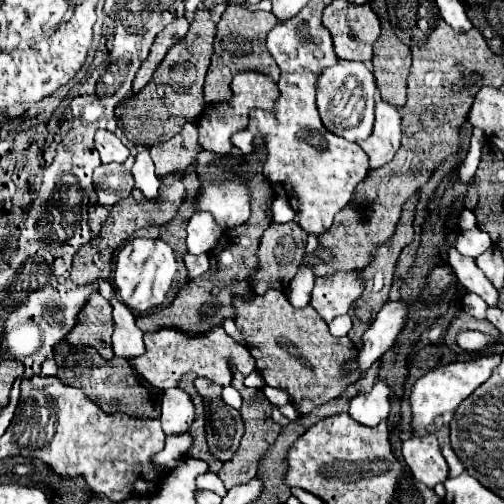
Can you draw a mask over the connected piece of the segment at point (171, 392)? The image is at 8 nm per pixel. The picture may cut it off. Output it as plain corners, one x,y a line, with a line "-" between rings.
167,389
161,399
161,417
159,417
165,435
183,433
193,421
193,403
189,395
179,389

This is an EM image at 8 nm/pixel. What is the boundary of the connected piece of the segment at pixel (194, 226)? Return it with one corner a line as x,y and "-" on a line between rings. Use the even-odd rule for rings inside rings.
199,211
191,217
187,225
187,249
193,255
209,253
217,241
221,239
221,227
215,223
213,215
207,215
205,211

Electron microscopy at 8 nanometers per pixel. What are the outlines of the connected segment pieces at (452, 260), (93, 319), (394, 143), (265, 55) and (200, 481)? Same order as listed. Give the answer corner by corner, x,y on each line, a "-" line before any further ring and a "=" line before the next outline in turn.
455,247
449,249
449,255
447,255
447,261
449,265
457,271
457,277
461,281
461,285
471,291
471,293
477,293
489,307
497,307
497,301
499,301
499,291
491,285
491,281
483,275
483,271
475,265
475,259
471,257
465,257
461,255
=
93,293
83,311
79,313
77,325
67,335
67,341
71,345
95,347
103,359
113,359
111,335
113,335
111,305
101,297
101,293
=
381,97
375,103
375,125
373,133
359,143
359,147
369,155
369,169
379,169
389,163
399,149
401,139
401,111
=
227,5
221,21
217,23
217,37
215,37
215,53
211,57
211,65
205,77
205,101
217,103
231,99
231,77
239,71
259,71
275,81
279,79
279,67
271,53
265,47
265,37
269,29
273,29
279,19
273,13
265,11
249,11
243,5
=
203,473
203,475
199,475
197,477
197,487
199,489
211,489
211,491
215,491
219,495
225,495
227,493
223,481
215,473

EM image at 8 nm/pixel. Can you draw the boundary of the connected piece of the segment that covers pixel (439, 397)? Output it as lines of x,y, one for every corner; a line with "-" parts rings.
499,355
479,357
479,359
471,359
471,361
457,361
457,363
449,363
449,365
431,369
427,375
417,379
417,383
413,385
411,399
409,399
411,409
413,409
413,433
425,435
427,425
431,425
435,417
443,415
447,411
455,411
463,399
467,399
479,385
483,385
491,377
491,371
499,365
499,361
501,361

